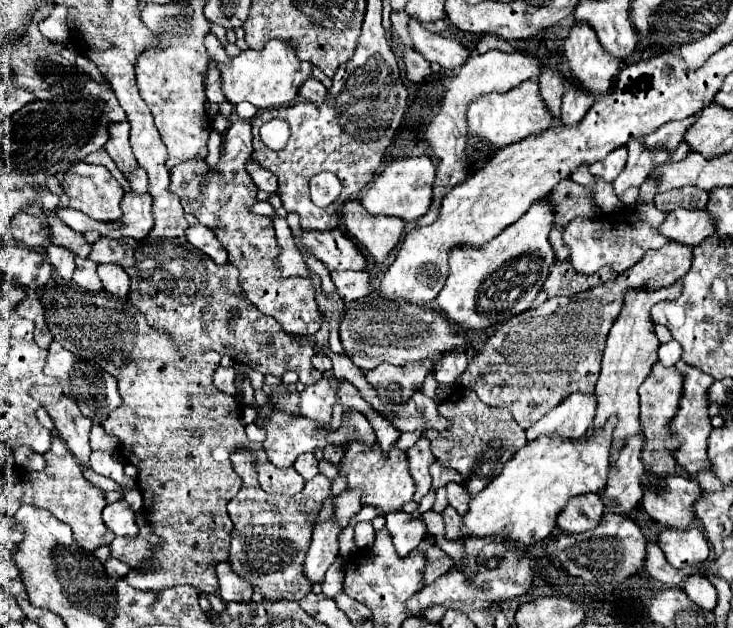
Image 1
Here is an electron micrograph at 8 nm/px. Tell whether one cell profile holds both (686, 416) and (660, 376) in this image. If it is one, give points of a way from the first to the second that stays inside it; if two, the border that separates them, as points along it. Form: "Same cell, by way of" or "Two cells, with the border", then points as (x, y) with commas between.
Two cells, with the border (675, 365), (683, 374), (683, 396), (679, 401), (679, 410), (670, 422), (673, 435), (681, 440), (680, 445), (673, 451), (676, 465)

